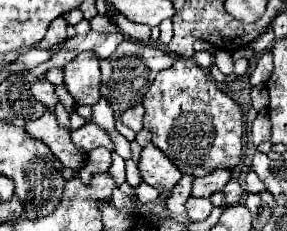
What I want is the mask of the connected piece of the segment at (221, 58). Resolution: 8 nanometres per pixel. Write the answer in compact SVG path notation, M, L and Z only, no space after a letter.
M213 49L213 53L215 53L215 65L219 67L219 71L225 75L231 75L233 73L233 57L223 49Z

